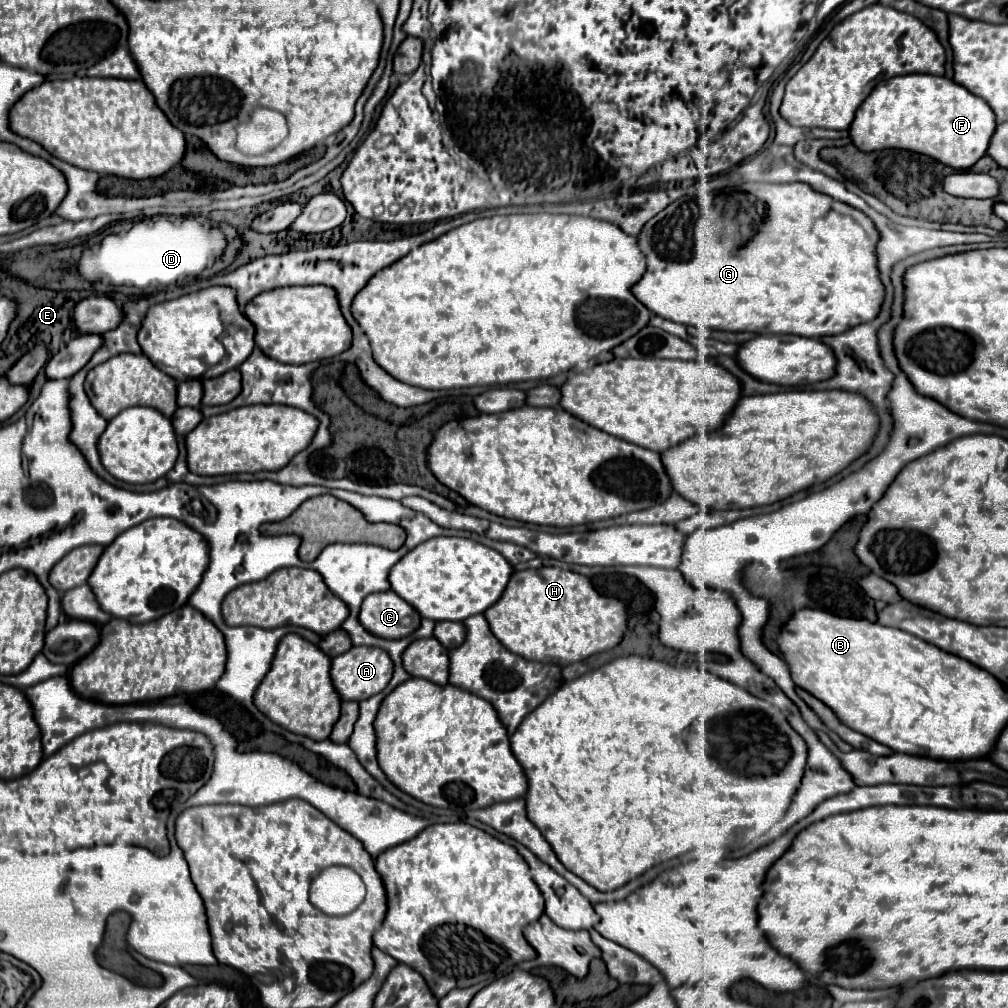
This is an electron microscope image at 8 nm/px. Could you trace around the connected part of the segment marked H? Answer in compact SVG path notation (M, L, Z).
M564 568L514 572L504 594L484 612L484 618L492 634L510 652L526 660L558 666L614 648L626 628L626 612L620 600L598 594L586 576Z

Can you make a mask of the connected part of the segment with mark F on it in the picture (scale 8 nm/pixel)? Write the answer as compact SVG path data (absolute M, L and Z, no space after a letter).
M908 74L880 82L860 104L850 126L852 144L864 152L900 148L966 170L988 150L996 118L988 104L946 76Z

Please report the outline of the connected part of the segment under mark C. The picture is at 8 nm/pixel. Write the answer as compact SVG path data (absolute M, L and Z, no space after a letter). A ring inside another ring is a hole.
M392 590L370 594L362 602L360 624L378 638L404 638L420 626L420 614Z

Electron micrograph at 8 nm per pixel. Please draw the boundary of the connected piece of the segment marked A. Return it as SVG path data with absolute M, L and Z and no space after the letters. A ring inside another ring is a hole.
M352 646L348 652L344 652L342 656L336 656L332 660L330 678L332 678L332 684L336 686L336 692L340 694L340 700L362 702L386 688L386 684L392 678L392 660L380 648Z

